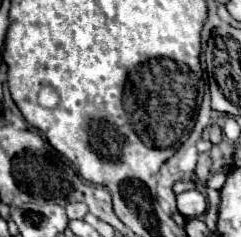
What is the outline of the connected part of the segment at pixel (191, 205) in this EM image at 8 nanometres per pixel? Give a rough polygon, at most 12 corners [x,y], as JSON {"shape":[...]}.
{"shape":[[200,191],[178,195],[178,211],[190,219],[206,213]]}

